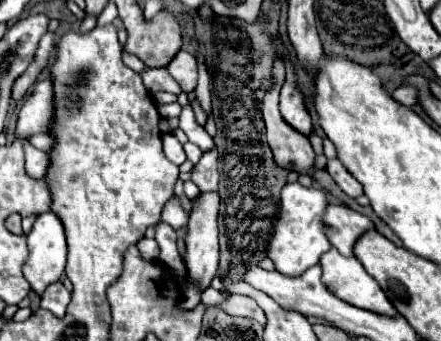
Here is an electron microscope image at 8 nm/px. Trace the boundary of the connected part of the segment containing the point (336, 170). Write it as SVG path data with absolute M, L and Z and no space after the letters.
M329 159L327 161L327 173L333 177L333 181L343 189L343 193L347 193L349 197L357 199L359 195L363 195L363 187L357 183L357 179L341 165L339 159Z

